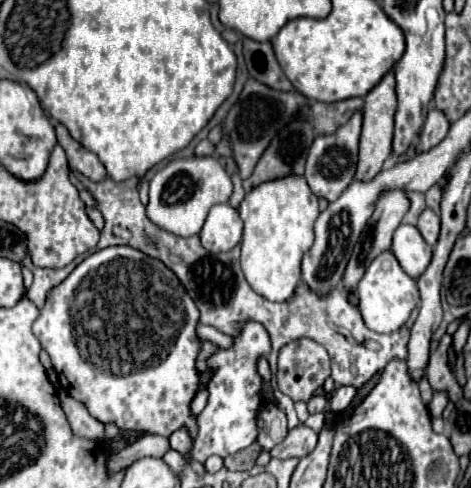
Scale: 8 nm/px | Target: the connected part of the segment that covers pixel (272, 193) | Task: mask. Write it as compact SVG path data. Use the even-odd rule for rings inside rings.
M287 176L273 182L263 182L253 188L241 202L239 214L245 224L241 240L241 270L249 286L271 302L287 302L289 298L293 298L297 286L301 284L301 258L313 246L313 224L319 216L317 196L313 196L303 176Z

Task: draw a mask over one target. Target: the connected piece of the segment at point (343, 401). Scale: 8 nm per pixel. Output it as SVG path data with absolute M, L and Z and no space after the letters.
M343 386L343 388L337 388L333 394L331 394L331 410L333 412L343 412L351 400L355 396L355 388L351 386Z

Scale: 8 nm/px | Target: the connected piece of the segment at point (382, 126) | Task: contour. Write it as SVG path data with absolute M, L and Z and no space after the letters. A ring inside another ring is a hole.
M391 70L365 96L363 132L361 132L361 146L359 146L359 164L357 164L357 174L355 174L357 180L371 180L383 168L383 162L389 158L389 154L391 154L391 140L393 140L393 116L395 116L395 108L397 108L395 74Z

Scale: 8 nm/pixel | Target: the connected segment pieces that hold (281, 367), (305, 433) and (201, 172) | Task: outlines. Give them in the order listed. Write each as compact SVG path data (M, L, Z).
M301 338L283 346L275 372L279 390L295 402L307 402L331 374L329 364L327 350L311 338Z
M299 424L297 428L293 428L287 438L277 444L273 450L271 450L271 456L273 458L303 458L307 456L313 448L317 446L317 432L313 432L311 428L307 428L305 424Z
M189 156L175 158L161 168L149 182L149 204L147 216L151 222L177 236L193 236L205 224L207 212L213 204L227 202L233 192L233 182L225 168L213 156Z

